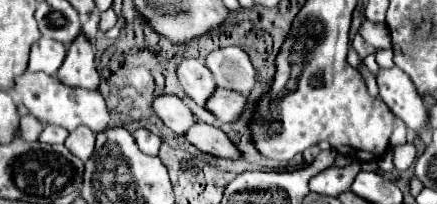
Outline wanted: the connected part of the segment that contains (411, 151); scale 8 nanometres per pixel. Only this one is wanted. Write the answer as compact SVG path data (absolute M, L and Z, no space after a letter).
M405 143L401 147L395 147L395 169L397 171L405 171L417 157L417 149L413 143Z

